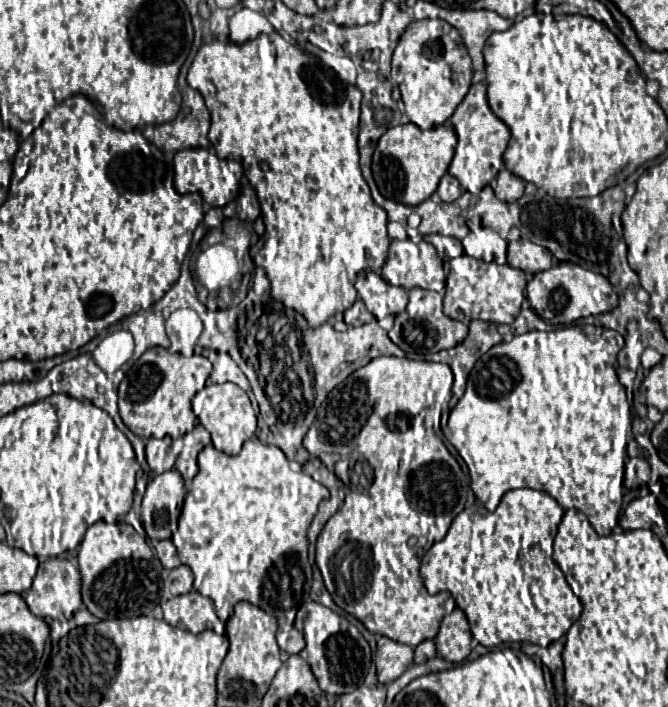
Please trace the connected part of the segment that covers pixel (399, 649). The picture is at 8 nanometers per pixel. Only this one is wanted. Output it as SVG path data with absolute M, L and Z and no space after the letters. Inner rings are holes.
M381 636L377 640L375 666L377 666L379 682L389 684L389 682L397 680L411 664L413 664L413 648L411 646L399 644L385 636Z

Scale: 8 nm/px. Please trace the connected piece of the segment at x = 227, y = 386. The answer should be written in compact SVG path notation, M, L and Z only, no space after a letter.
M231 382L207 384L192 399L192 410L199 422L209 430L213 446L225 454L237 454L243 442L249 440L257 428L257 418L249 396L237 384Z

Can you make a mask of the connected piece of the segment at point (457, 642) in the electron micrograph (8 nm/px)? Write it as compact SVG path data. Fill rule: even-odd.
M455 608L451 614L447 614L441 622L439 634L435 636L437 654L453 664L463 662L471 652L471 630L469 622L463 614L463 610Z

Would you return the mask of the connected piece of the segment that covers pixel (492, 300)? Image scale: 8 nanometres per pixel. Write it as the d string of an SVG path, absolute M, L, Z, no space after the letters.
M467 254L451 260L451 270L447 276L447 292L443 298L443 312L459 322L469 324L469 320L485 320L493 324L511 324L525 298L525 274L519 268L511 268L509 264L495 264L471 258Z

